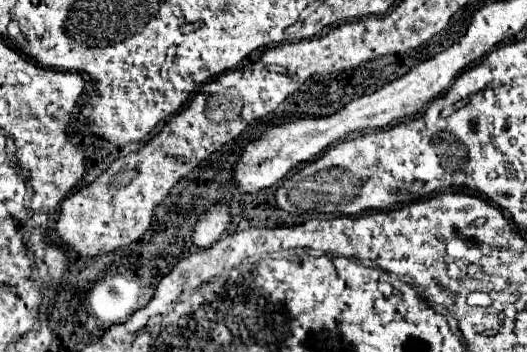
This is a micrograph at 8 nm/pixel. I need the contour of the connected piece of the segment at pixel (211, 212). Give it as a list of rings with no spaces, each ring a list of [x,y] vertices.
[[[227,205],[209,207],[205,211],[205,215],[201,215],[197,225],[193,227],[193,243],[197,247],[213,245],[225,233],[227,223],[229,223],[229,207]]]

